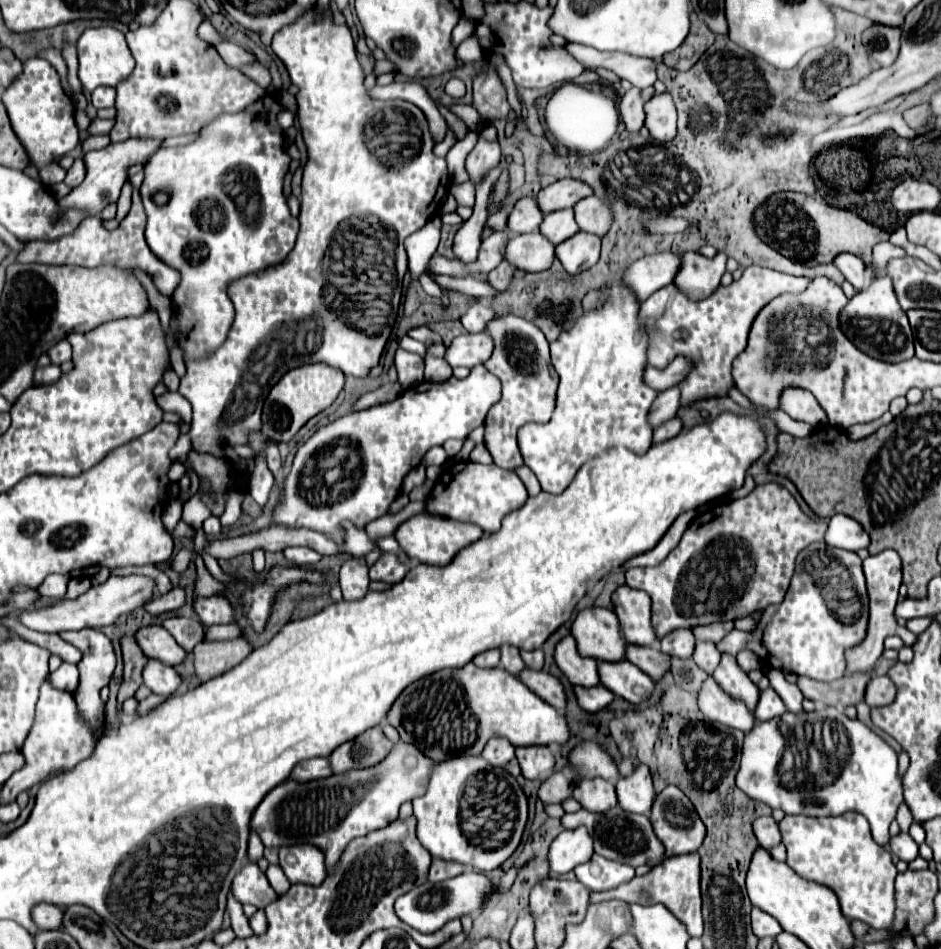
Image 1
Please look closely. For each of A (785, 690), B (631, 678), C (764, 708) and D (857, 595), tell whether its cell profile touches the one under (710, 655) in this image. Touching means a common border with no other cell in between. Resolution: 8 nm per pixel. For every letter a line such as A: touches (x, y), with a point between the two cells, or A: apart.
A: apart
B: apart
C: apart
D: touches (717, 648)

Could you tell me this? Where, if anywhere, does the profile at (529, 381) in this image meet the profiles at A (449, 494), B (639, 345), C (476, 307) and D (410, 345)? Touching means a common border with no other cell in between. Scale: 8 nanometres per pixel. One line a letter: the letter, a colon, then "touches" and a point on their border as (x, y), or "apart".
A: touches (503, 468)
B: touches (553, 409)
C: touches (488, 322)
D: apart

